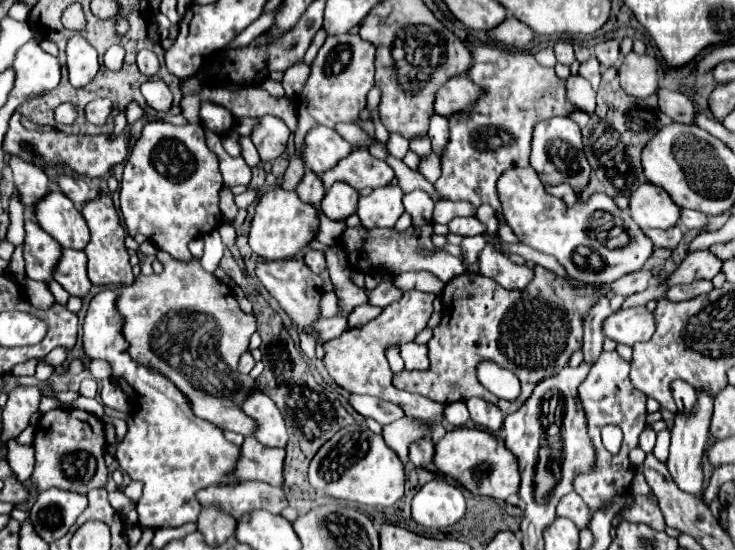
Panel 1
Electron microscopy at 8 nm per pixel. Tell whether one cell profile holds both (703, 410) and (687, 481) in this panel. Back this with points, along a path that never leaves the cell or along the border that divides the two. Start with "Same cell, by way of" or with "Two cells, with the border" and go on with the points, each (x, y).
Same cell, by way of (688, 442), (690, 479)

